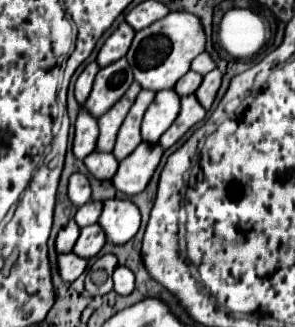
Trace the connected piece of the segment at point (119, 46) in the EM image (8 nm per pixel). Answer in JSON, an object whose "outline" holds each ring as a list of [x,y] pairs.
{"outline":[[[121,23],[113,31],[113,35],[105,41],[105,45],[101,47],[101,51],[97,55],[97,63],[101,67],[107,67],[109,63],[121,59],[127,53],[127,49],[129,49],[129,45],[133,41],[133,35],[135,35],[135,31],[131,29],[131,25],[129,23]]]}

